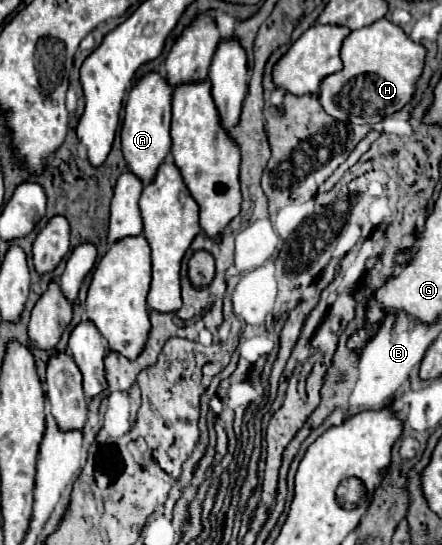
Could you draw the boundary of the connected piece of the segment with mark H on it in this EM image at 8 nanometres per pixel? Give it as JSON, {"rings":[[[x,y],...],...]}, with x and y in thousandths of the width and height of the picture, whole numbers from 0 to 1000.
{"rings":[[[860,33],[837,48],[801,55],[783,70],[769,103],[778,128],[733,143],[724,158],[724,187],[738,209],[796,228],[851,228],[932,183],[959,128],[964,88],[937,77],[905,48]]]}

